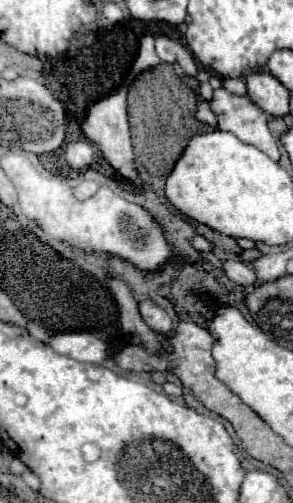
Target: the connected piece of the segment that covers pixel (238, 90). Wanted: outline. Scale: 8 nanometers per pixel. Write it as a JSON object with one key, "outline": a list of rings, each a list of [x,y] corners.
{"outline":[[[226,78],[226,80],[222,82],[222,86],[224,86],[226,90],[230,90],[232,94],[236,94],[236,96],[248,96],[248,94],[246,94],[246,84],[244,84],[242,78]]]}

